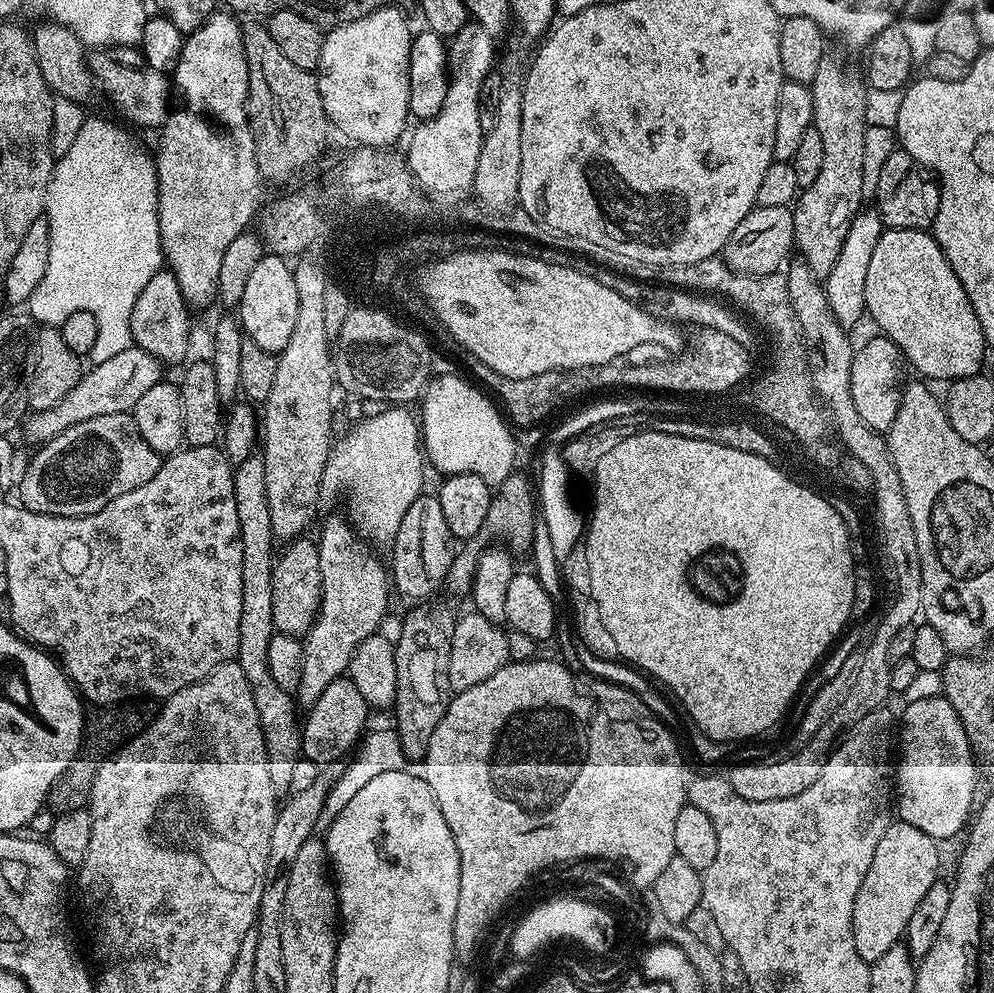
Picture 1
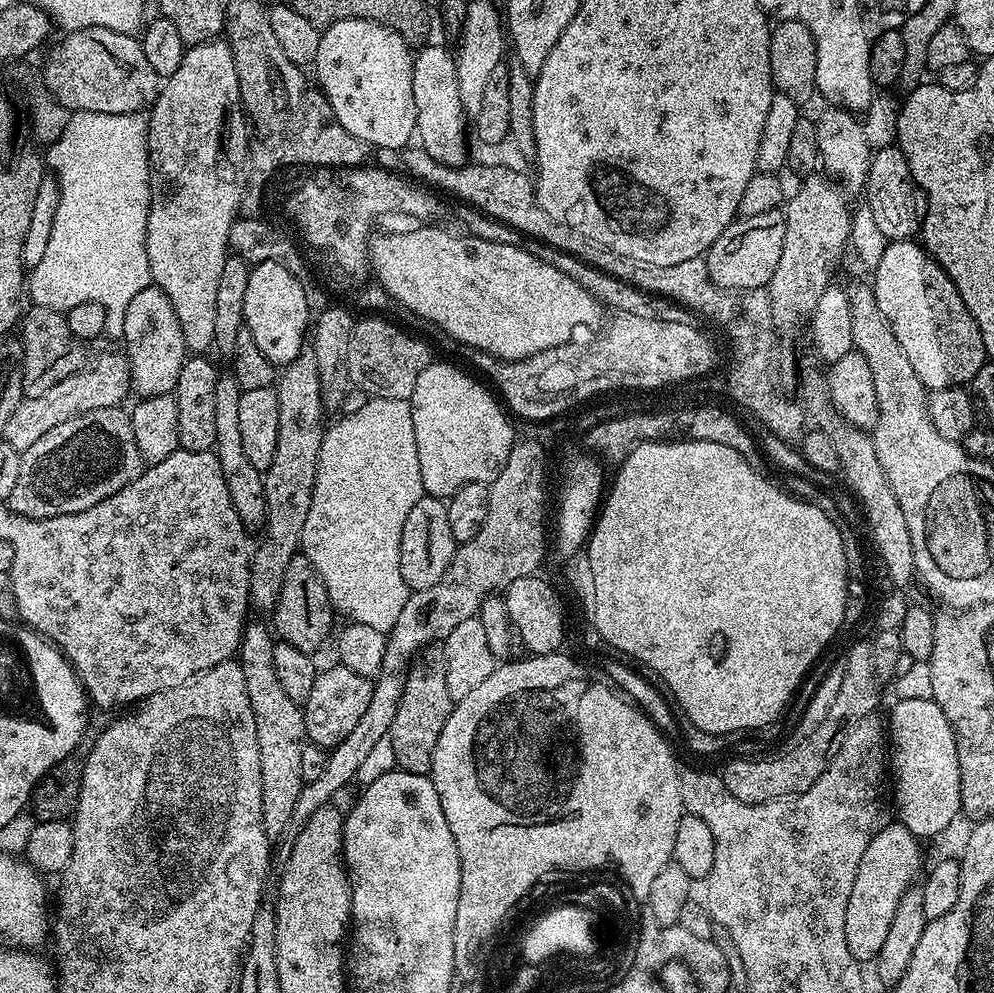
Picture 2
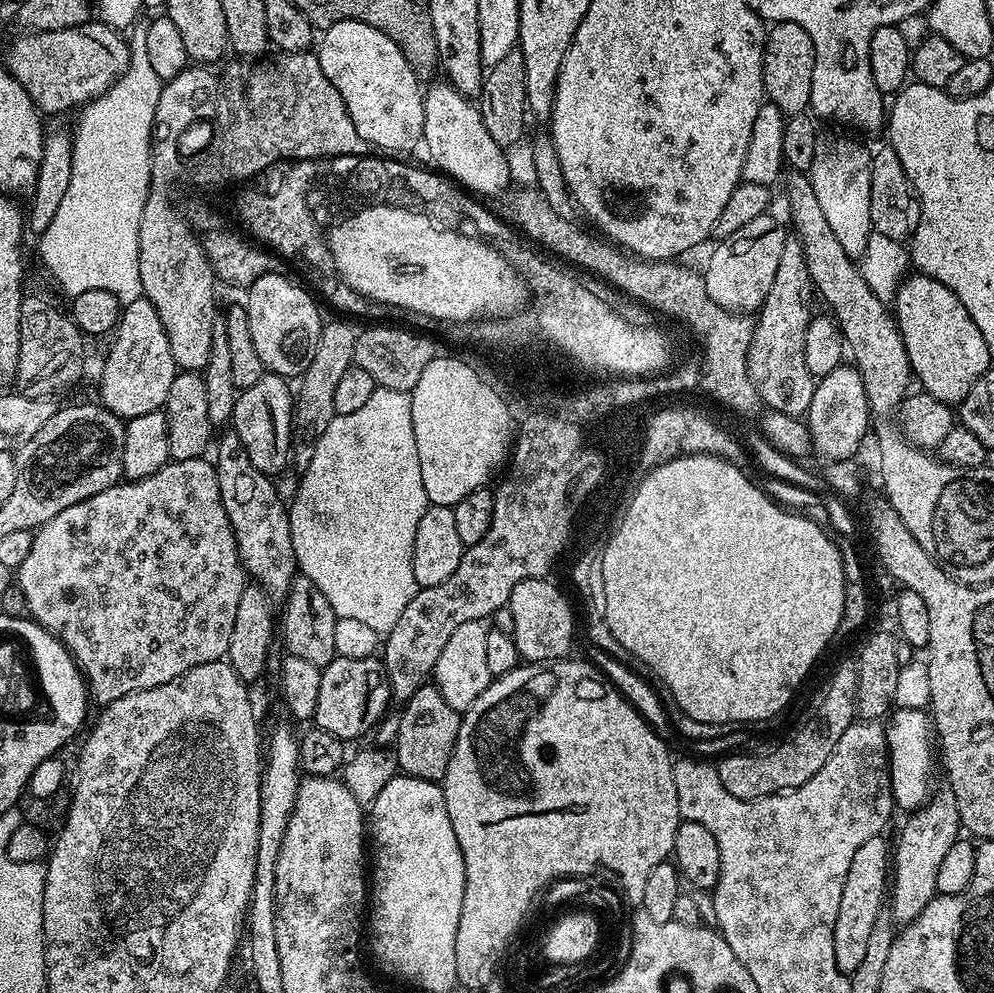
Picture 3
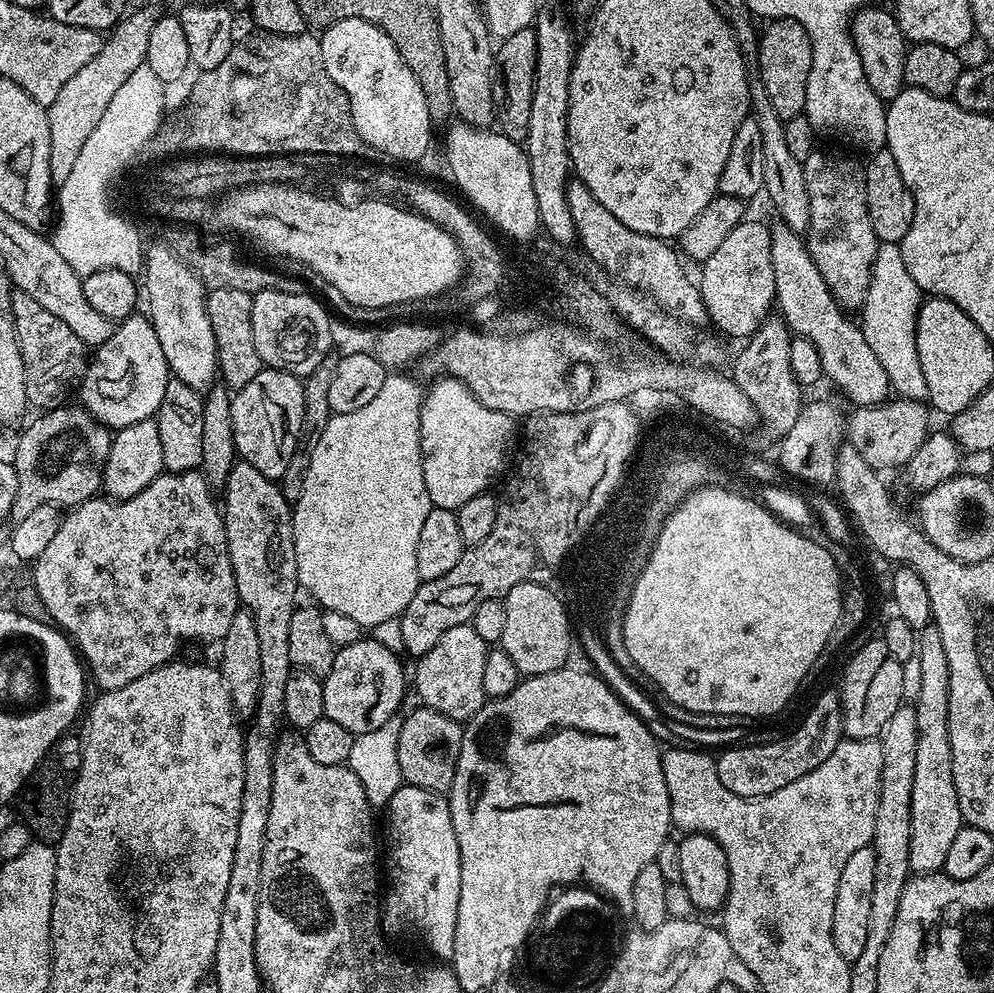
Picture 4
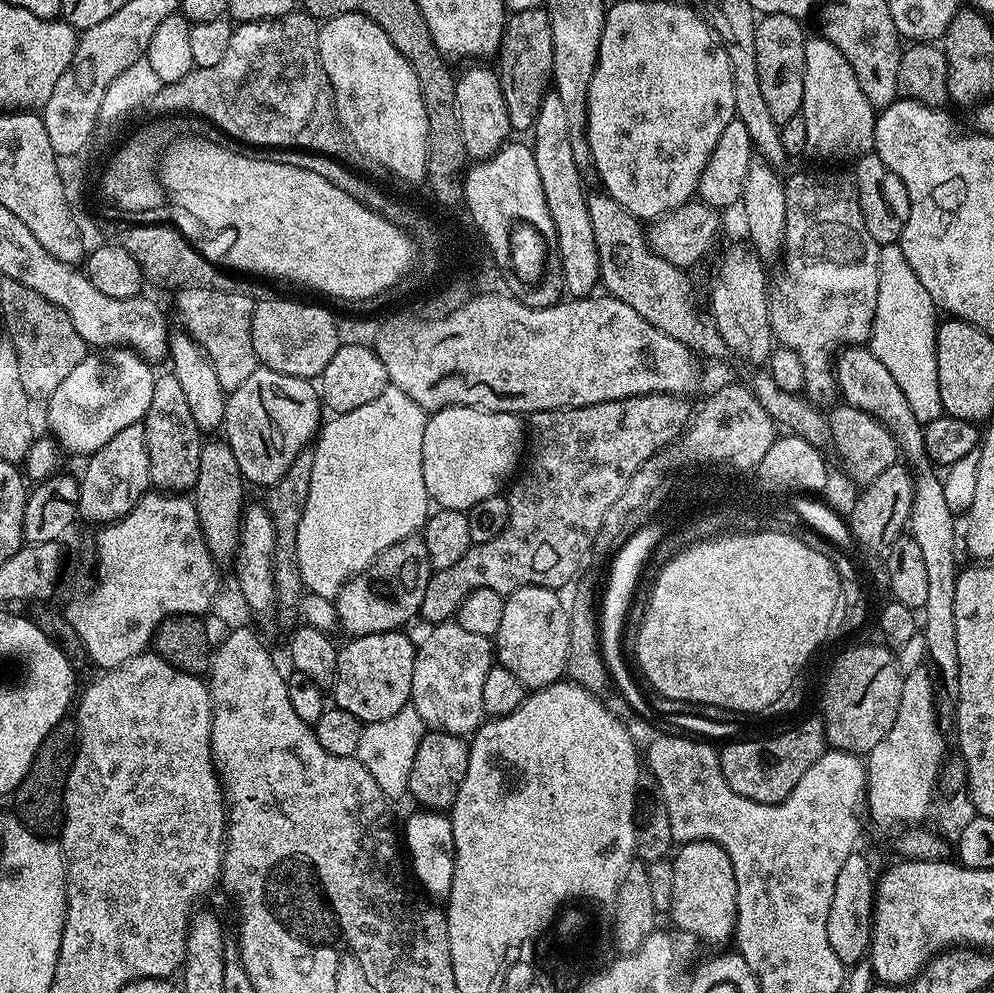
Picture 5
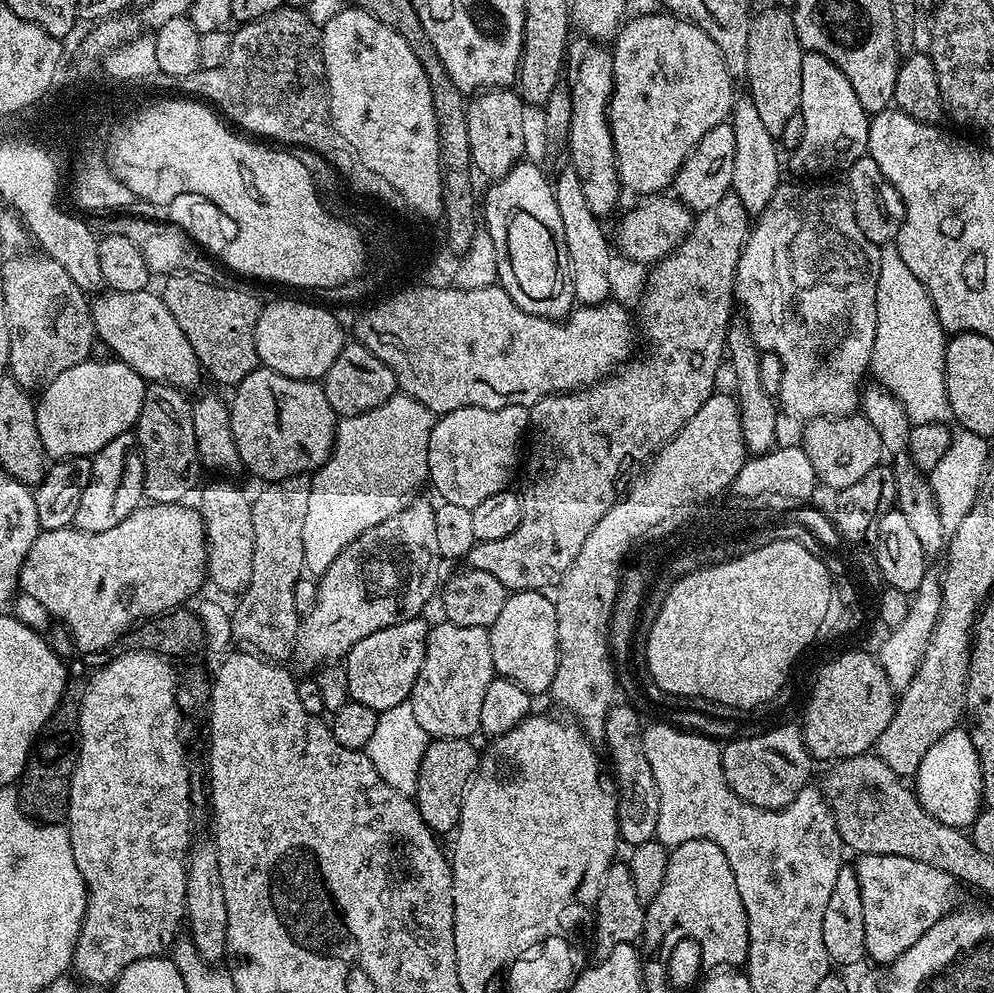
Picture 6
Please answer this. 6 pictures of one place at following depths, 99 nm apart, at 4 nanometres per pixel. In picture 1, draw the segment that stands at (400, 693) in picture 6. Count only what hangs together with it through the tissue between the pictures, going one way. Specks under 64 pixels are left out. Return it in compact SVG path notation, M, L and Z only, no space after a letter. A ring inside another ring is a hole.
M347 678L330 682L330 686L322 690L318 702L311 704L307 712L308 717L302 720L300 751L303 759L313 760L321 766L343 761L343 756L347 757L360 744L366 732L364 723L370 715L366 698L362 698L358 686L354 686L354 682Z

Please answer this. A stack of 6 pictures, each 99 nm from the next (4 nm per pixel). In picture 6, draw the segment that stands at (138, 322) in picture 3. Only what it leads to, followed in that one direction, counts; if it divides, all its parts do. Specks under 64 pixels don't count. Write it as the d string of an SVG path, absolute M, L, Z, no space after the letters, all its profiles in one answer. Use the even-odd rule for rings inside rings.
M89 358L70 370L62 370L54 382L39 393L35 401L38 434L42 438L45 453L52 458L69 456L93 457L118 434L129 431L140 416L146 382L130 366L115 358Z

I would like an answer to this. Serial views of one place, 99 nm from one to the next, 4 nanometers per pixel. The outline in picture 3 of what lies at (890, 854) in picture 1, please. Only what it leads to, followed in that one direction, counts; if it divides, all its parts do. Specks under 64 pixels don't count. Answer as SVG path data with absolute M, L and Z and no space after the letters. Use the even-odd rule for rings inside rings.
M883 835L870 838L870 842L855 852L850 871L846 874L846 886L842 886L838 922L834 922L834 962L838 962L838 970L849 974L858 970L866 954L874 922L878 922L878 914L886 908L886 893L890 888L890 844L884 839Z

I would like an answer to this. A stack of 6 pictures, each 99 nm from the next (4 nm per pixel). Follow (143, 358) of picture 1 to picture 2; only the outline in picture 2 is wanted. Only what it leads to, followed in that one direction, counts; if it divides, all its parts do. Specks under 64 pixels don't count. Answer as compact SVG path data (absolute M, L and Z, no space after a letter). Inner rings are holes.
M123 351L112 352L109 356L102 357L97 362L96 368L85 366L70 378L62 378L62 382L58 382L58 386L50 386L50 390L46 390L46 394L38 394L21 400L20 405L14 410L14 414L10 416L10 422L6 422L6 430L2 434L3 443L14 446L19 452L24 452L30 446L34 446L34 442L38 442L38 438L42 438L42 434L50 434L50 430L54 430L54 426L62 426L62 422L70 422L70 418L81 416L90 410L102 410L123 405L124 399L130 396L131 386L132 371L128 365L127 355Z

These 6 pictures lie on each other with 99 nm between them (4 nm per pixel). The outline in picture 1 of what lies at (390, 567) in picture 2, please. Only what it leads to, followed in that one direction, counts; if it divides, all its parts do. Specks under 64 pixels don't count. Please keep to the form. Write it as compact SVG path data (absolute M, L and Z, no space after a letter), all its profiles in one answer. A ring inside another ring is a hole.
M388 406L385 407L385 412L376 412L373 414L365 415L364 419L359 421L344 437L337 439L332 445L332 452L328 456L328 461L324 467L322 474L322 486L320 487L321 493L325 497L328 496L344 496L344 504L348 507L346 511L346 519L353 528L356 529L356 535L367 540L373 546L391 545L393 538L398 534L398 526L402 526L402 514L406 514L406 510L410 510L410 502L414 502L414 498L418 498L425 491L424 488L424 466L426 468L425 450L422 447L421 427L418 425L417 417L411 416L408 413L409 409L404 406Z

